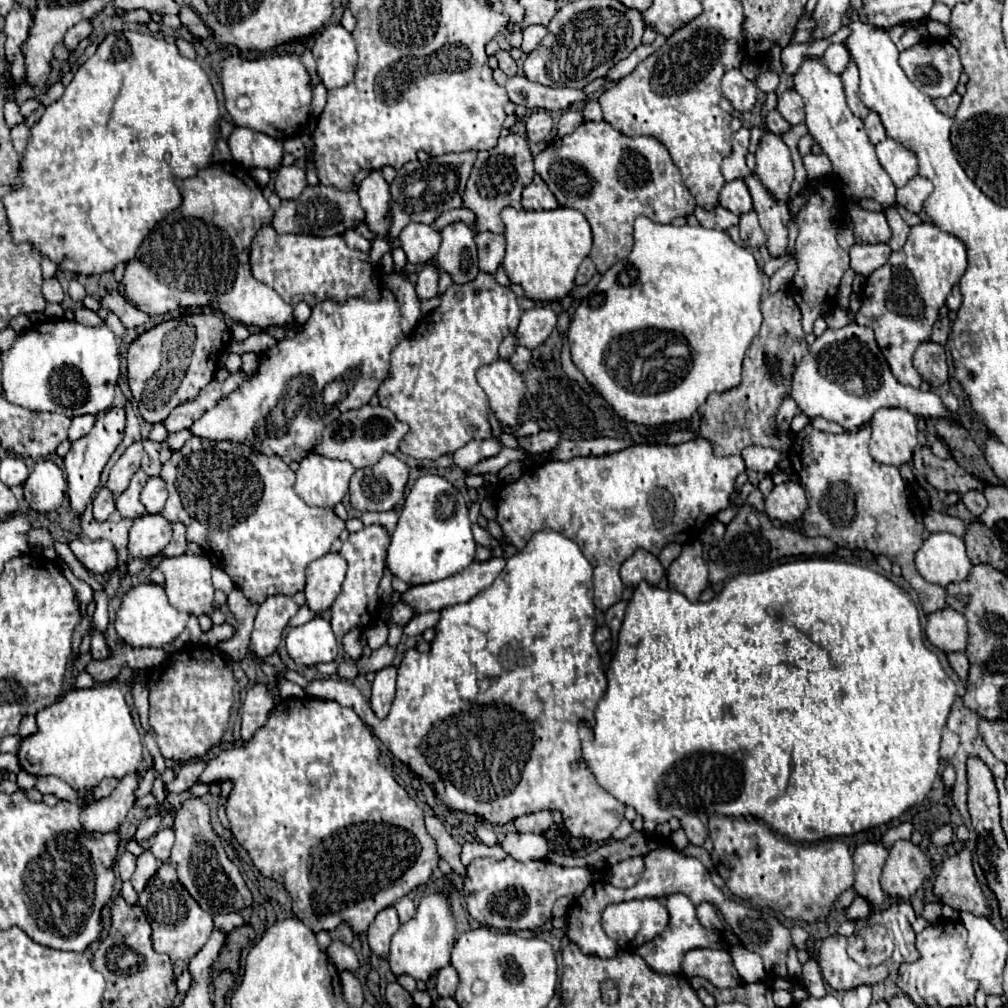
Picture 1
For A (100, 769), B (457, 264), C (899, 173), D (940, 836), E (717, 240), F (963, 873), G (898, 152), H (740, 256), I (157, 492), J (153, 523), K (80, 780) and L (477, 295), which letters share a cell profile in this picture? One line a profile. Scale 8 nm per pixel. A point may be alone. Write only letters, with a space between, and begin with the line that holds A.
A K
B
C G
D
E H
F
I
J
L

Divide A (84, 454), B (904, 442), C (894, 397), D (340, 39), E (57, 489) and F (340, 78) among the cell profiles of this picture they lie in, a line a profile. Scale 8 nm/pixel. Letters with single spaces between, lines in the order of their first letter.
A
B
C
D F
E

